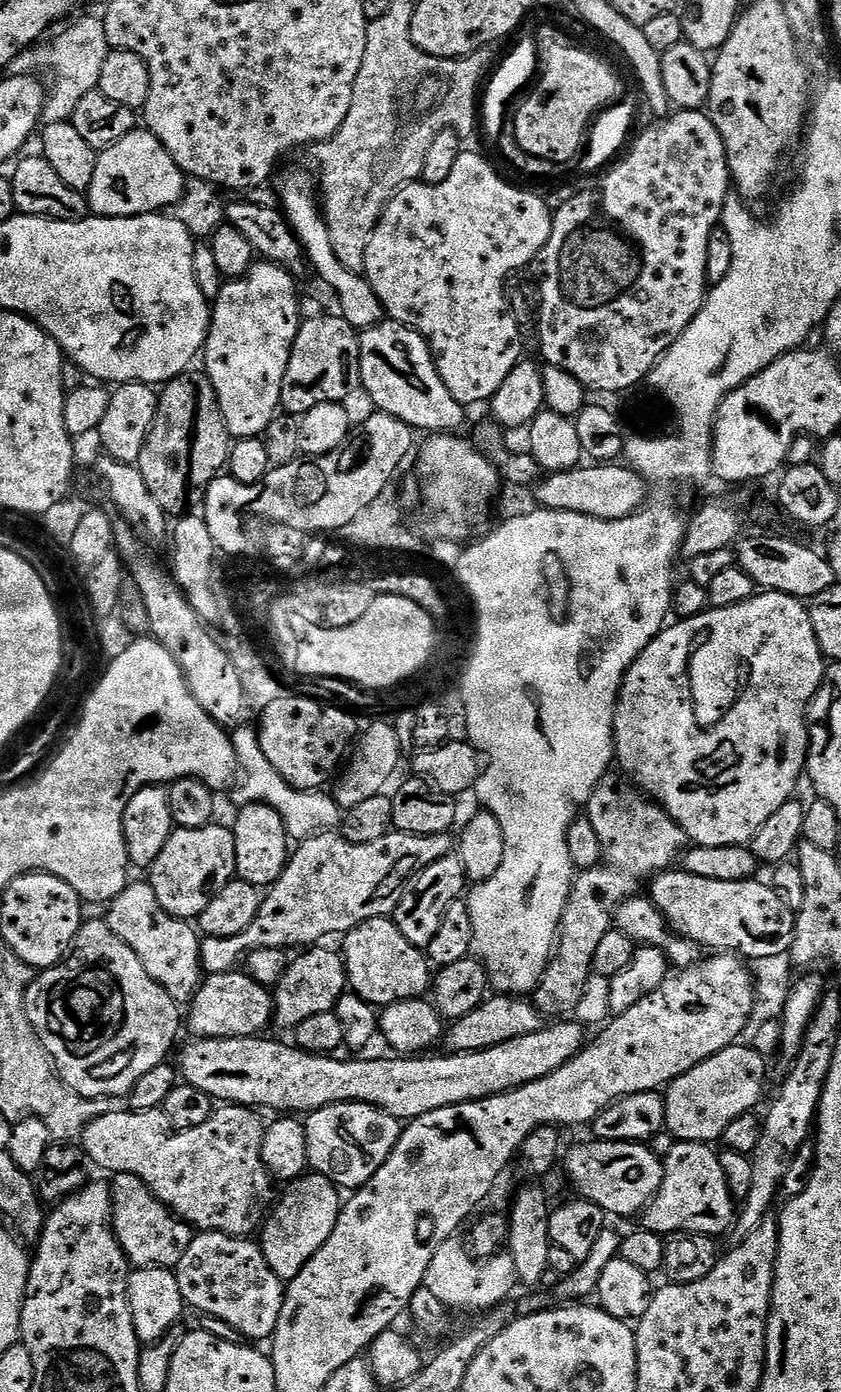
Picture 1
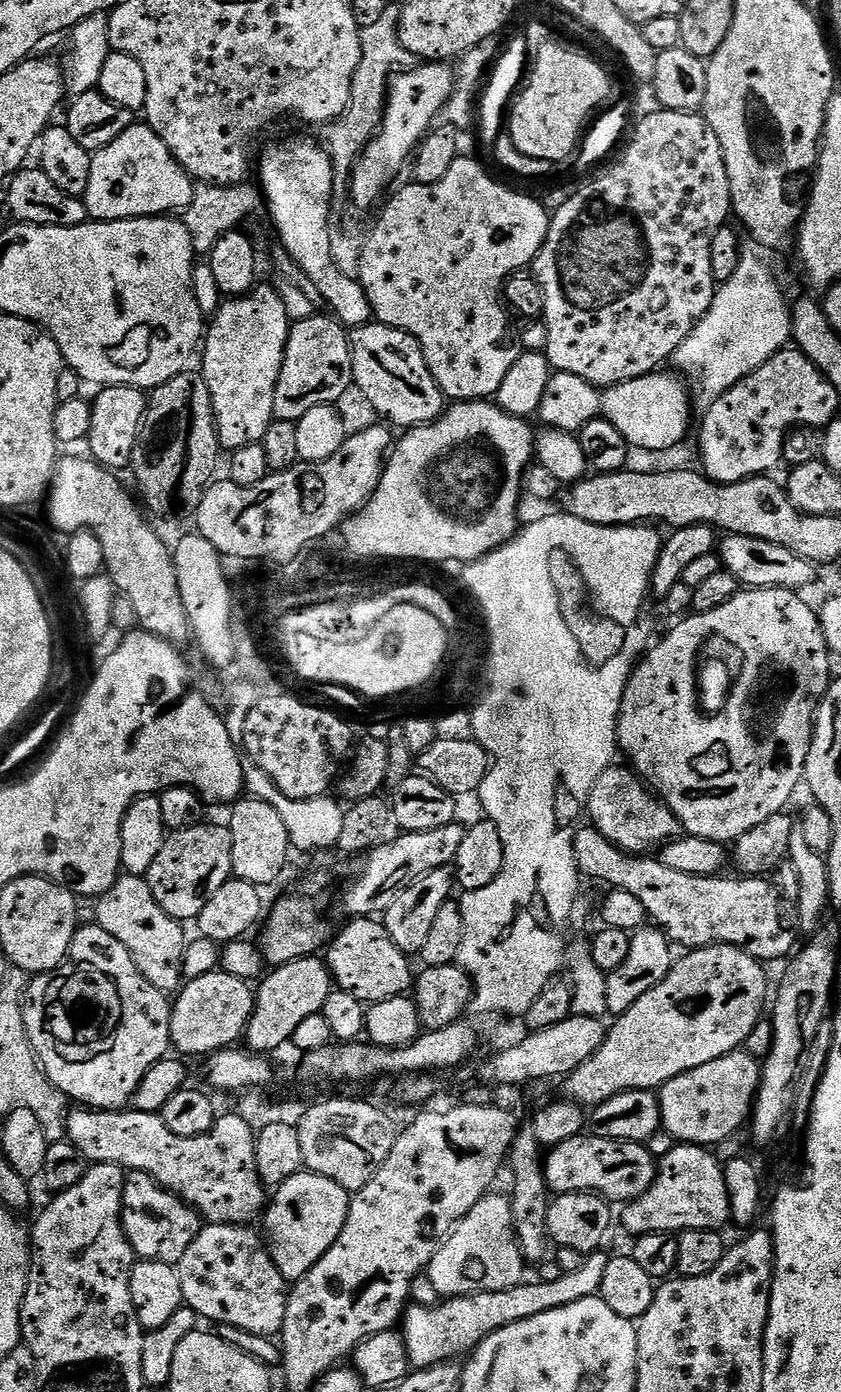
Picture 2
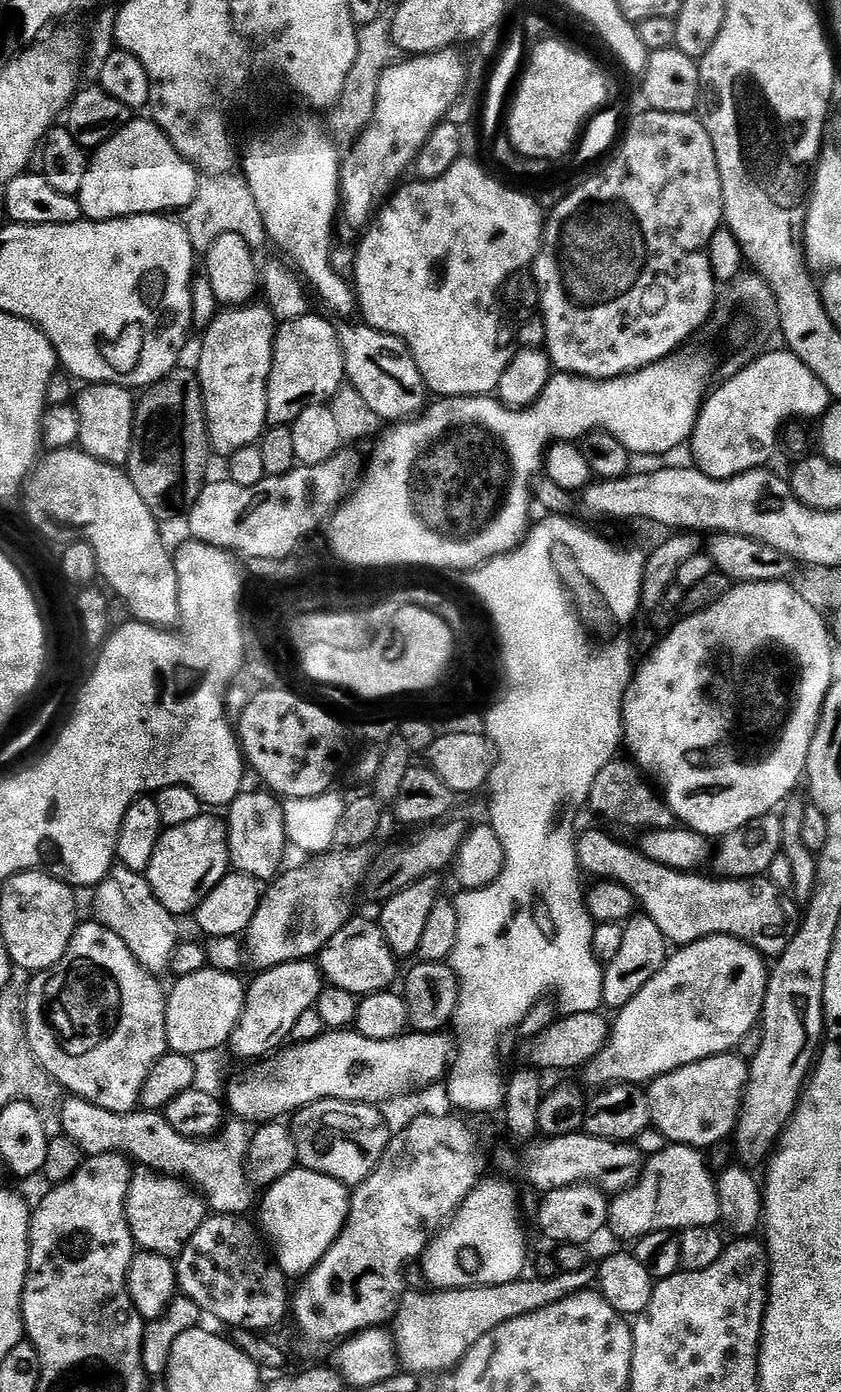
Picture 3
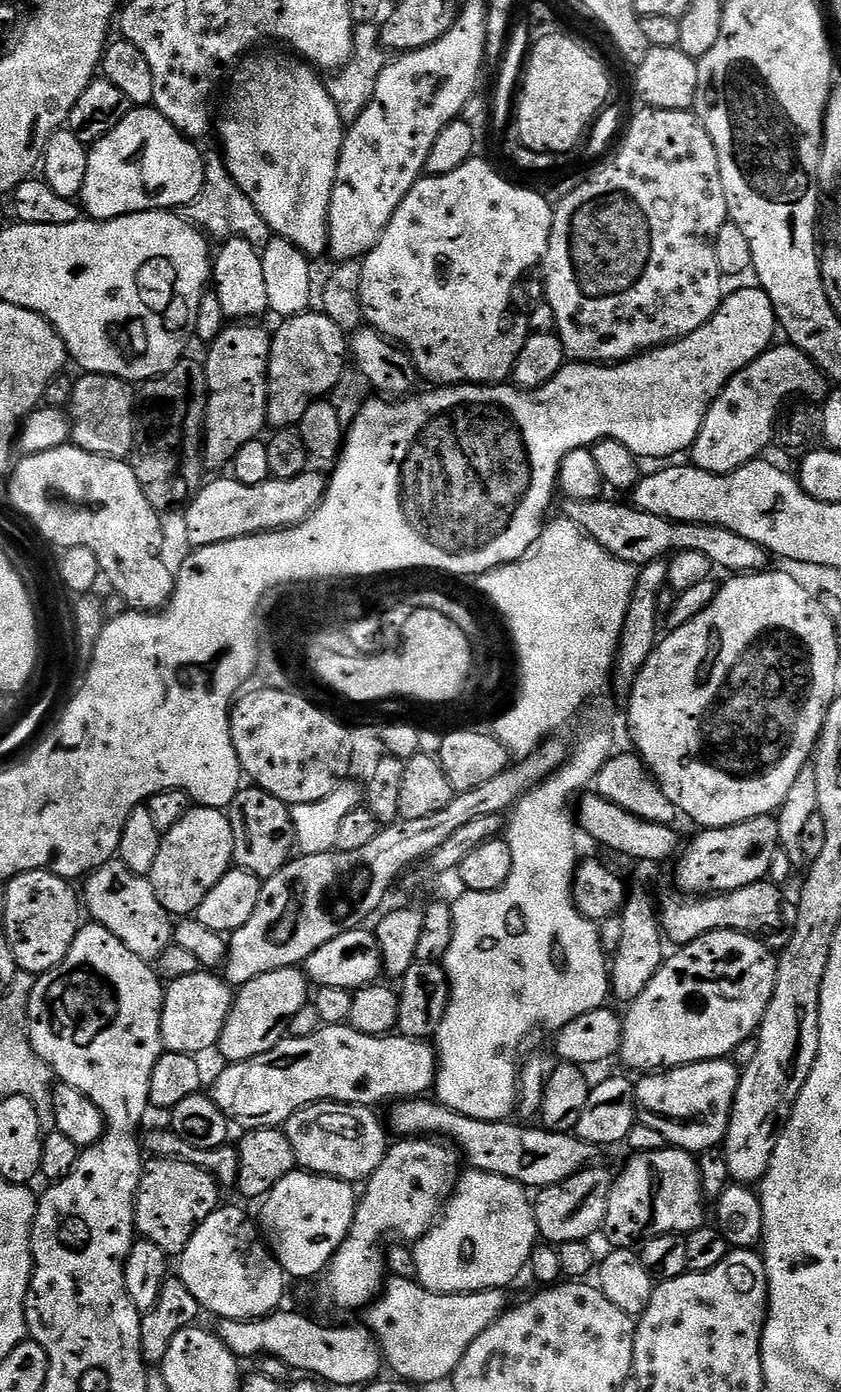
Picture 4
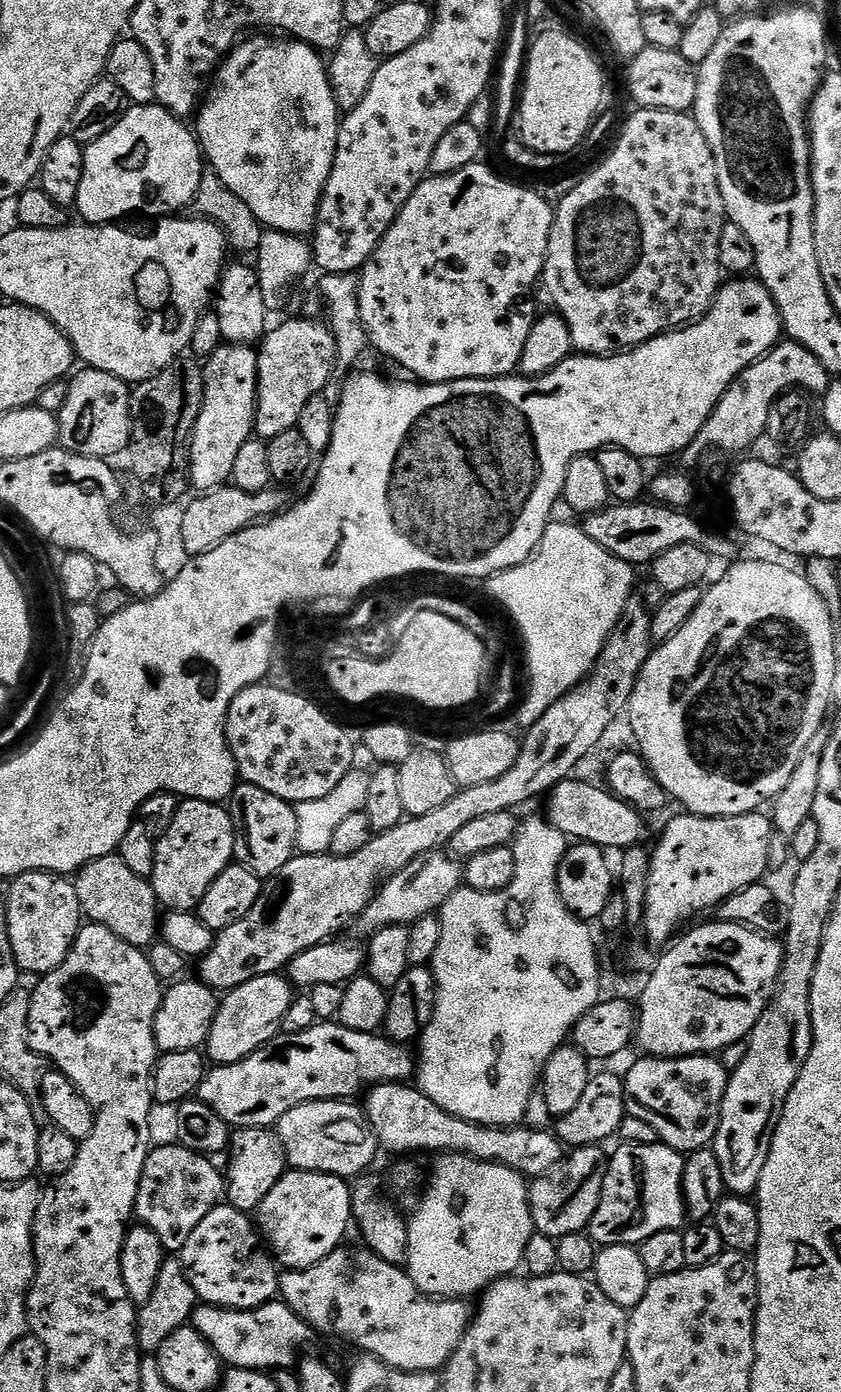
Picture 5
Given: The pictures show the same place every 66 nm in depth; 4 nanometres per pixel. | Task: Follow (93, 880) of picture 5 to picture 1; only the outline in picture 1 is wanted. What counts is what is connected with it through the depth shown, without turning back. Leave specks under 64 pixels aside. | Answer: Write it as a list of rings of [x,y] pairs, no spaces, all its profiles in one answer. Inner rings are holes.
[[[130,882],[107,905],[106,922],[110,930],[134,954],[138,954],[138,962],[146,966],[146,974],[158,982],[177,1002],[191,1001],[202,983],[202,969],[200,966],[200,941],[197,929],[187,920],[180,920],[170,915],[158,902],[158,894],[154,894],[152,885],[147,882]]]

